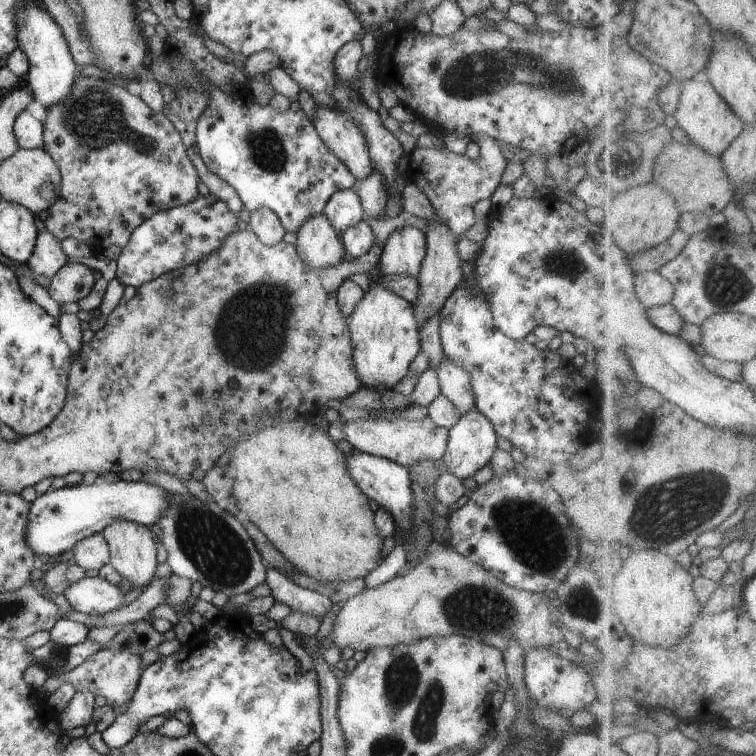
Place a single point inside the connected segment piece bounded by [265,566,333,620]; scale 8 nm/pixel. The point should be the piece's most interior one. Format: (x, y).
(285, 591)

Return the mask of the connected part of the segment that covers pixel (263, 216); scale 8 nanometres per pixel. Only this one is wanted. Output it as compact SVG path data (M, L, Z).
M270 208L254 209L250 213L250 220L247 223L249 224L248 228L266 246L272 246L282 241L286 234L277 214L274 214Z

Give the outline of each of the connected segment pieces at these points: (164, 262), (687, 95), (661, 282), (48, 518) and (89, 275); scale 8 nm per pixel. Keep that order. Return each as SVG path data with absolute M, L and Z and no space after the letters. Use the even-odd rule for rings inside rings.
M212 193L147 218L132 234L116 260L116 278L126 287L138 288L164 273L196 264L217 251L234 232L236 214L223 200Z
M708 78L703 82L697 80L684 82L679 108L680 110L674 115L678 120L678 126L687 132L692 142L718 156L723 156L732 143L747 130L747 124L742 117Z
M648 269L638 273L637 284L640 298L650 309L673 304L677 295L674 283L658 269Z
M98 476L93 484L65 486L47 490L31 502L24 538L26 546L38 556L59 556L80 540L94 533L100 533L115 520L129 520L144 526L157 524L163 512L169 507L171 496L160 486L145 480L116 483L106 482Z
M81 263L66 264L52 277L48 294L60 305L77 303L95 284L94 270Z

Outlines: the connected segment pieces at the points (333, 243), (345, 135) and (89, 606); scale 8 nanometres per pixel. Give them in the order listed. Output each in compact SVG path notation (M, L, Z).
M323 214L310 217L296 235L294 245L298 256L310 268L335 267L347 257L341 235Z
M317 106L315 118L312 122L328 150L333 152L348 168L350 174L355 177L356 184L361 183L374 170L369 157L367 140L343 111Z
M99 576L81 578L78 582L70 584L63 595L68 599L73 610L95 617L122 608L124 600L129 598L129 594L124 594L117 584Z

